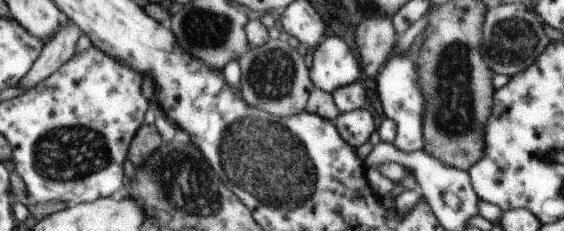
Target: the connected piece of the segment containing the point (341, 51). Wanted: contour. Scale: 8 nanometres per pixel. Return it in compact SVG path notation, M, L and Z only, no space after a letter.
M326 36L308 55L308 76L315 88L332 93L359 77L359 65L343 38Z

